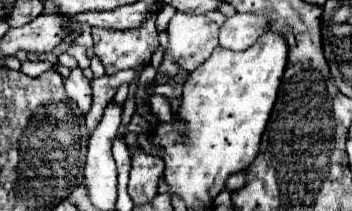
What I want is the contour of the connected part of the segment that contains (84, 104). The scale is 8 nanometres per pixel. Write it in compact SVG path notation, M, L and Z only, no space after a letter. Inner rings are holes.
M76 68L70 72L70 76L64 80L66 92L68 96L80 106L80 110L86 114L92 106L92 88L90 88L90 80L84 78L82 70Z

